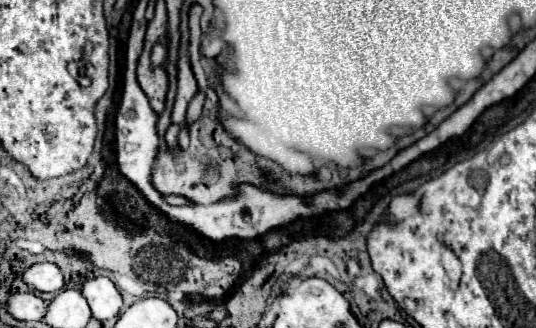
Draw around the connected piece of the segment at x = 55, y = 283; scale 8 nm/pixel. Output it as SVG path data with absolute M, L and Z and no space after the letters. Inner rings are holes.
M50 262L30 266L24 270L22 280L28 284L28 288L38 292L60 292L64 288L64 276L60 268Z

